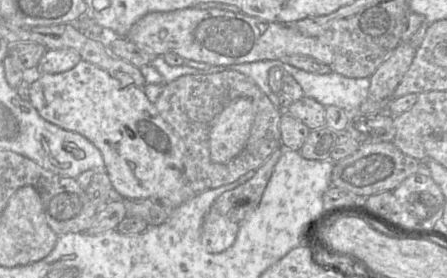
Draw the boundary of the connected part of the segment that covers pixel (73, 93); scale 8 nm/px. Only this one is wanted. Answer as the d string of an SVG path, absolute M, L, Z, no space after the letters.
M81 60L74 68L57 74L41 74L30 84L30 103L48 122L76 132L91 141L101 152L105 171L115 192L123 199L153 199L176 208L196 193L184 173L184 144L171 126L161 117L143 88L124 86L105 70Z

